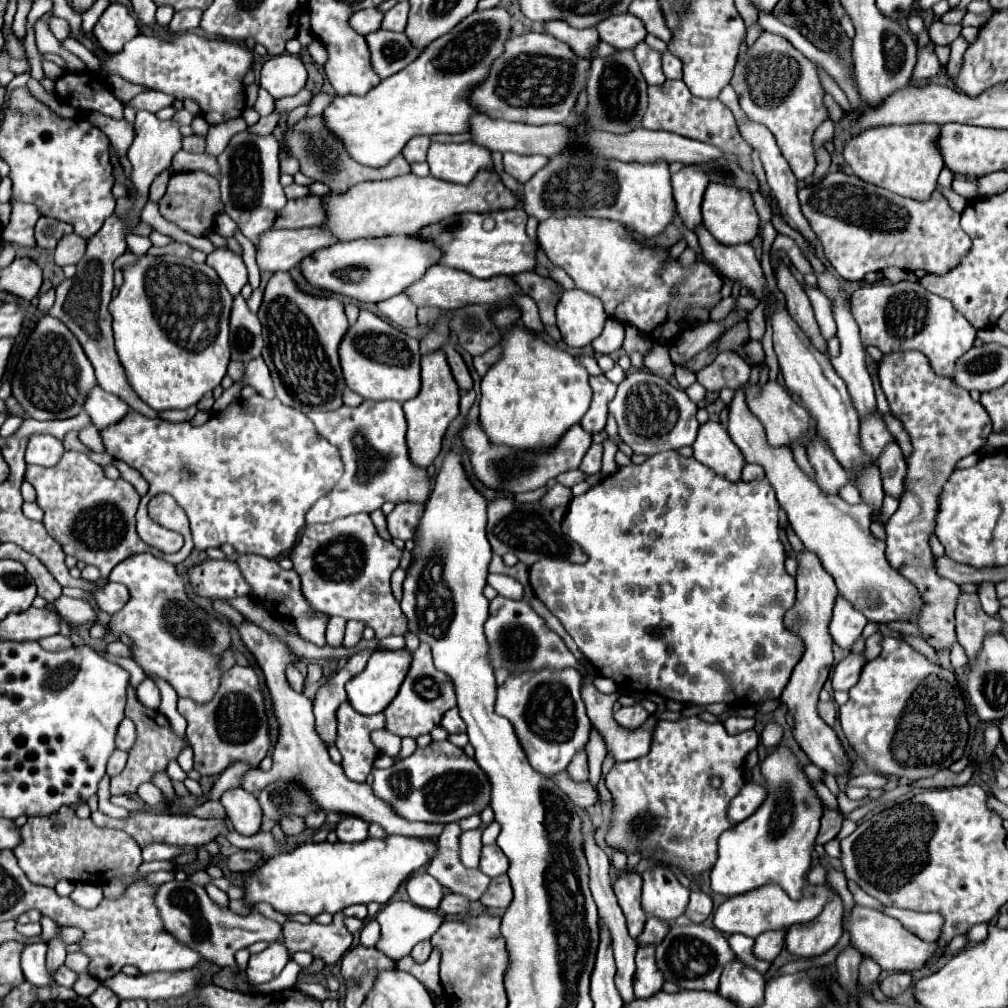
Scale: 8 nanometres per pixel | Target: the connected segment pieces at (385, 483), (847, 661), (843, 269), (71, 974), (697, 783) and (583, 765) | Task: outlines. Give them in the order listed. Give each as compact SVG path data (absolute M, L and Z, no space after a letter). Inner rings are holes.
M363 401L359 407L343 405L335 411L309 413L307 417L313 421L321 437L339 447L345 465L337 485L309 509L307 523L333 523L335 519L355 513L373 513L387 501L425 503L429 495L429 479L425 469L419 469L409 461L405 445L407 421L401 403Z
M857 653L857 655L847 655L833 671L833 685L839 685L839 691L849 691L853 683L857 683L859 679L859 673L863 669L865 661L863 661L863 655Z
M837 171L827 173L815 185L799 189L799 203L803 215L817 233L833 269L849 281L861 281L867 273L881 271L885 267L901 267L905 271L925 269L929 273L941 275L953 269L971 249L971 239L959 225L961 215L949 207L947 199L939 191L933 191L927 201L915 201L889 193L887 189L881 189L877 185L865 183L855 175L845 175L843 171Z
M65 965L55 973L55 981L57 981L59 985L63 985L63 987L69 987L69 989L71 989L71 987L73 987L73 983L77 981L77 977L79 977L79 975L77 975L75 971L67 969Z
M685 717L679 721L659 721L653 731L651 749L645 757L627 763L615 763L607 773L607 789L613 795L613 815L607 831L607 845L623 853L649 851L649 857L667 867L679 867L685 875L695 877L709 871L717 861L717 839L723 831L733 829L735 823L727 819L729 801L745 785L743 761L759 743L759 735L749 729L745 733L729 735L723 723L707 723L699 717ZM711 777L721 779L721 787L711 787Z
M577 753L575 759L571 761L571 765L567 767L567 773L573 781L587 781L589 779L589 771L587 771L587 755L585 753Z

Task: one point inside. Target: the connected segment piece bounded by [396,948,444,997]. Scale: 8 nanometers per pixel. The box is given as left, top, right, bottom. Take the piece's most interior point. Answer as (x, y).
(427, 973)

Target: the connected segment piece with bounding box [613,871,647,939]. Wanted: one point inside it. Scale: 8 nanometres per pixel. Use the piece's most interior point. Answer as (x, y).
(627, 888)

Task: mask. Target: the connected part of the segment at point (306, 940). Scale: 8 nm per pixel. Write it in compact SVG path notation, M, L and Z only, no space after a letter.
M335 913L329 925L321 925L315 921L307 925L297 921L287 921L283 925L283 935L289 953L307 951L313 957L323 959L325 965L337 963L353 941L351 933L343 923L343 913Z

